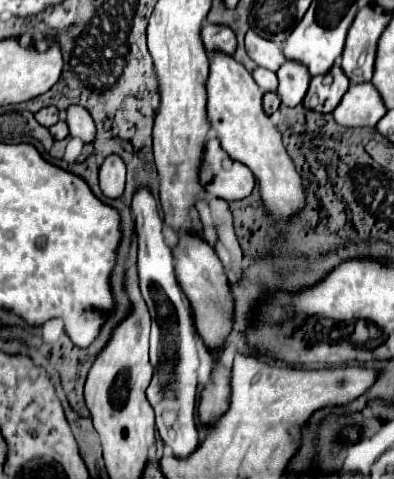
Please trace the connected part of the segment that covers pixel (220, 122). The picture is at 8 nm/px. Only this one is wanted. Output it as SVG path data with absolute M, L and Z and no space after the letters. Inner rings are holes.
M220 50L212 56L210 62L206 94L208 94L206 116L212 132L220 140L222 148L230 154L230 158L236 158L238 162L246 164L252 170L252 174L258 178L262 200L266 208L272 212L272 216L282 218L298 212L304 206L302 180L290 156L286 154L286 148L282 144L282 134L262 110L264 94L254 82L252 74L240 62L236 62L232 56Z

